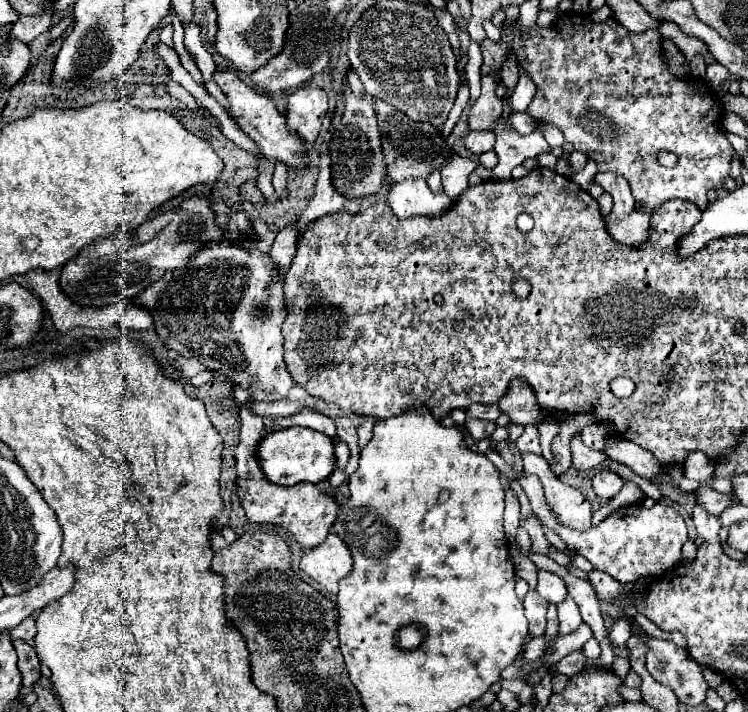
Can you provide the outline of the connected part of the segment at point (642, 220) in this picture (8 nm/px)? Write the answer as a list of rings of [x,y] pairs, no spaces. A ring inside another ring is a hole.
[[[636,209],[630,213],[628,219],[622,219],[622,221],[608,225],[608,233],[616,241],[632,245],[636,249],[640,245],[644,245],[644,241],[648,241],[648,229],[650,229],[650,217],[636,211]]]

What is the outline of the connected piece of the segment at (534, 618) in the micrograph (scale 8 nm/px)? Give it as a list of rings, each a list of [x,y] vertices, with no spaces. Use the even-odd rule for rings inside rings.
[[[530,589],[524,597],[524,609],[526,609],[526,619],[528,619],[528,629],[532,637],[542,637],[546,631],[546,611],[548,611],[548,601],[538,595],[536,589]]]

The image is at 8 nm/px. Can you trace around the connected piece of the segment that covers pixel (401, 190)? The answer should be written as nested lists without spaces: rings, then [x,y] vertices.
[[[406,179],[394,183],[388,193],[388,203],[398,219],[408,217],[438,217],[452,207],[446,193],[432,193],[426,179]]]

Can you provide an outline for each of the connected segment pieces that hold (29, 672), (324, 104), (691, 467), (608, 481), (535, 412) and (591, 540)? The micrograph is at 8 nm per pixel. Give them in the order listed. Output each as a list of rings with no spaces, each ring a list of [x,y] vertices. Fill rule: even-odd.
[[[14,641],[14,647],[18,651],[18,669],[22,675],[22,687],[30,689],[34,685],[34,681],[40,679],[40,659],[34,651],[32,645],[28,645],[26,641]]]
[[[300,87],[288,97],[288,129],[298,133],[308,143],[314,141],[322,129],[328,111],[328,95],[320,87]]]
[[[690,453],[688,455],[688,461],[684,463],[684,469],[686,469],[686,477],[712,477],[712,471],[714,471],[714,461],[708,461],[706,453]]]
[[[606,471],[606,473],[602,475],[602,481],[594,481],[594,489],[598,491],[596,495],[598,495],[598,497],[606,497],[606,499],[614,497],[614,495],[622,489],[622,485],[624,485],[624,479],[622,479],[620,475],[612,473],[612,471]],[[596,485],[598,485],[598,489],[596,489]]]
[[[512,381],[508,393],[498,401],[498,407],[510,415],[512,423],[538,425],[544,419],[544,413],[536,407],[536,393],[532,393],[526,381]]]
[[[524,473],[518,477],[518,483],[528,495],[532,511],[534,515],[538,515],[542,525],[552,529],[566,543],[566,547],[576,549],[598,571],[608,573],[616,581],[628,583],[652,573],[654,577],[658,577],[660,573],[666,573],[668,569],[680,565],[680,551],[682,545],[688,541],[688,533],[686,533],[684,519],[670,505],[656,501],[656,505],[650,509],[644,507],[642,503],[620,507],[590,531],[572,531],[572,529],[564,529],[564,525],[560,525],[560,521],[552,517],[552,509],[548,509],[548,501],[544,501],[544,489],[536,475]]]

